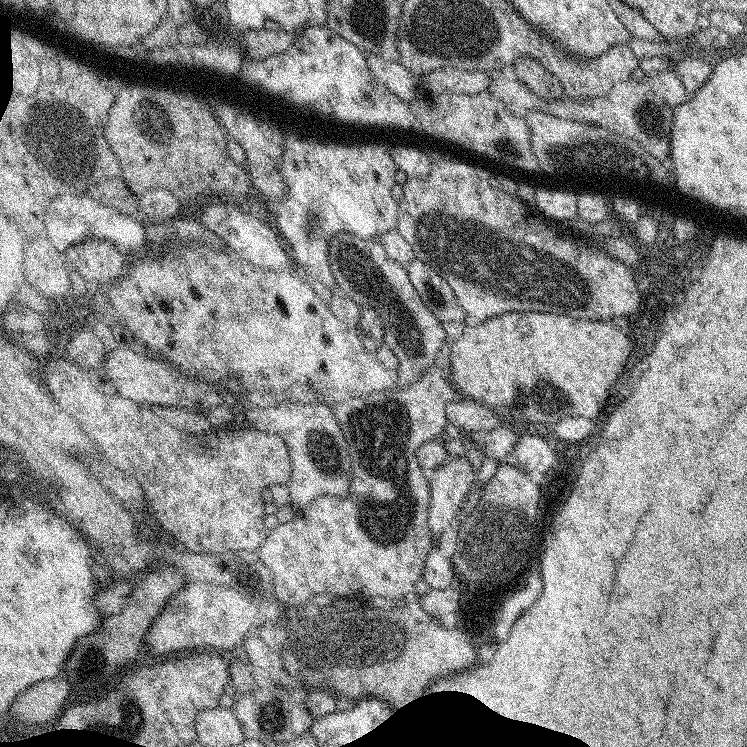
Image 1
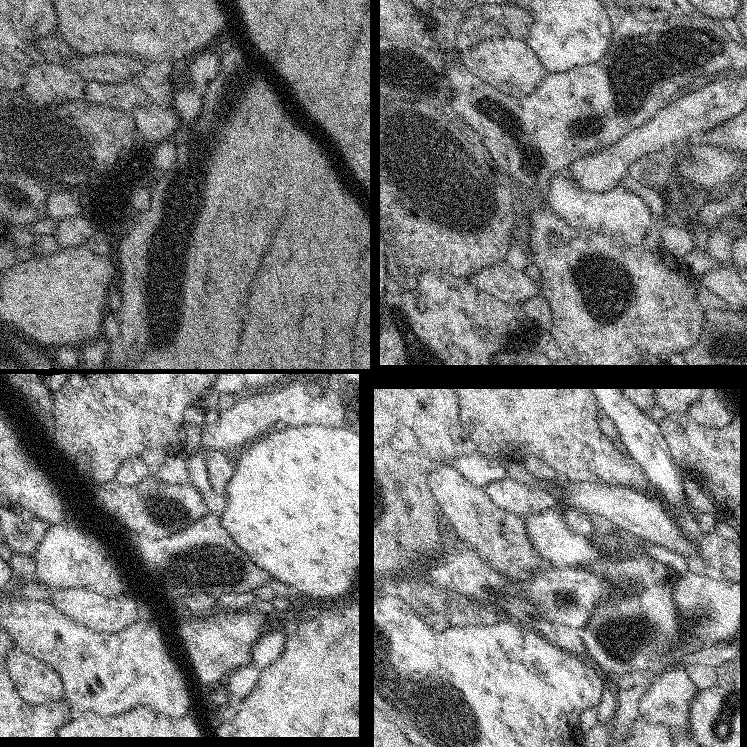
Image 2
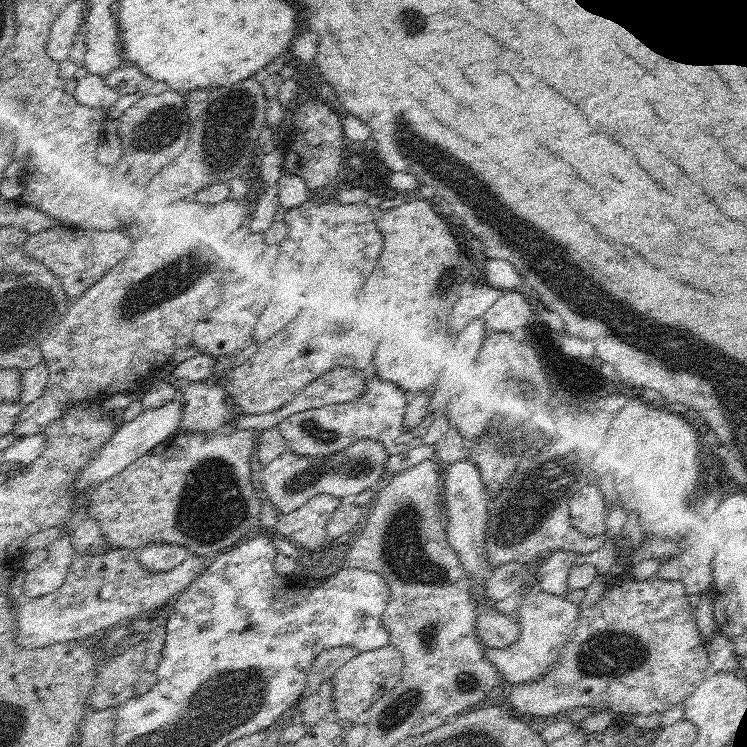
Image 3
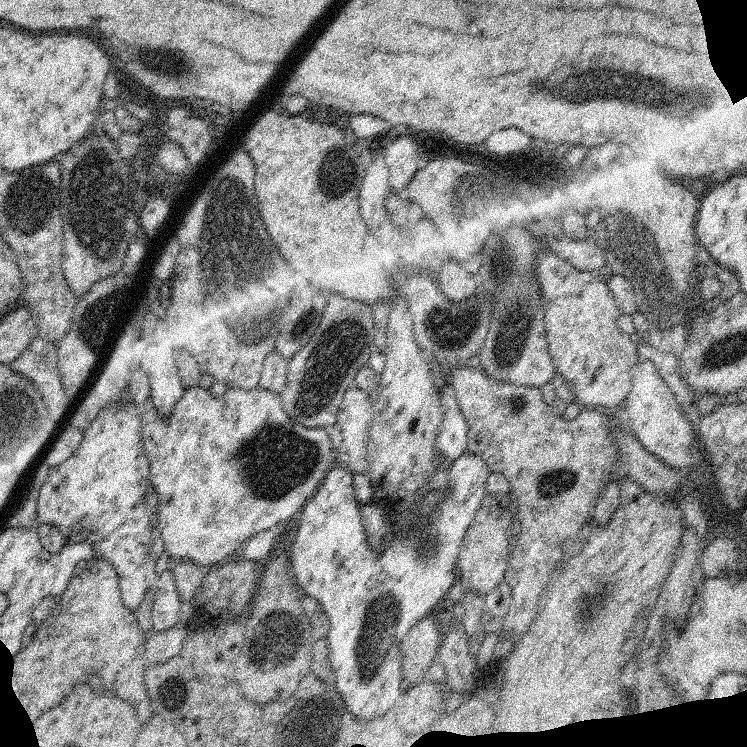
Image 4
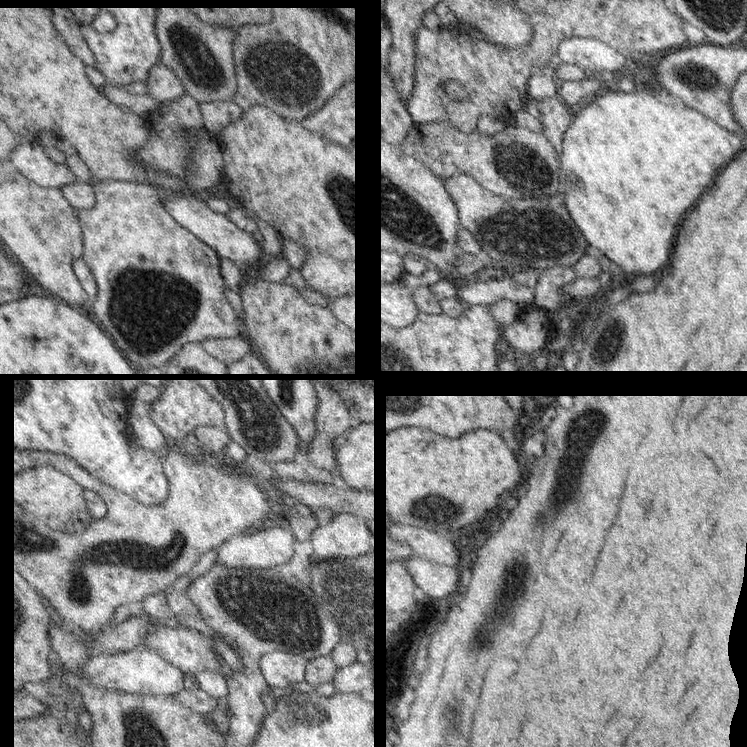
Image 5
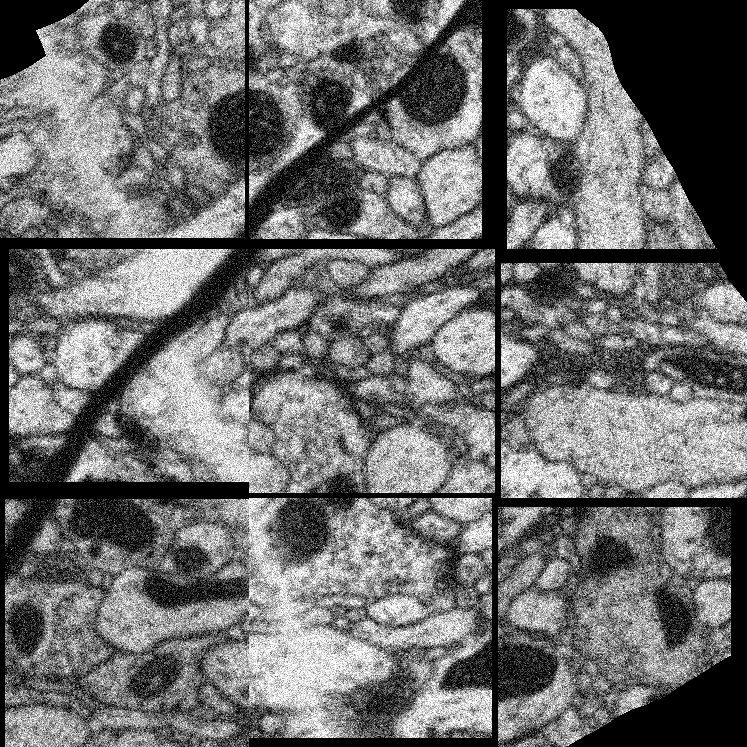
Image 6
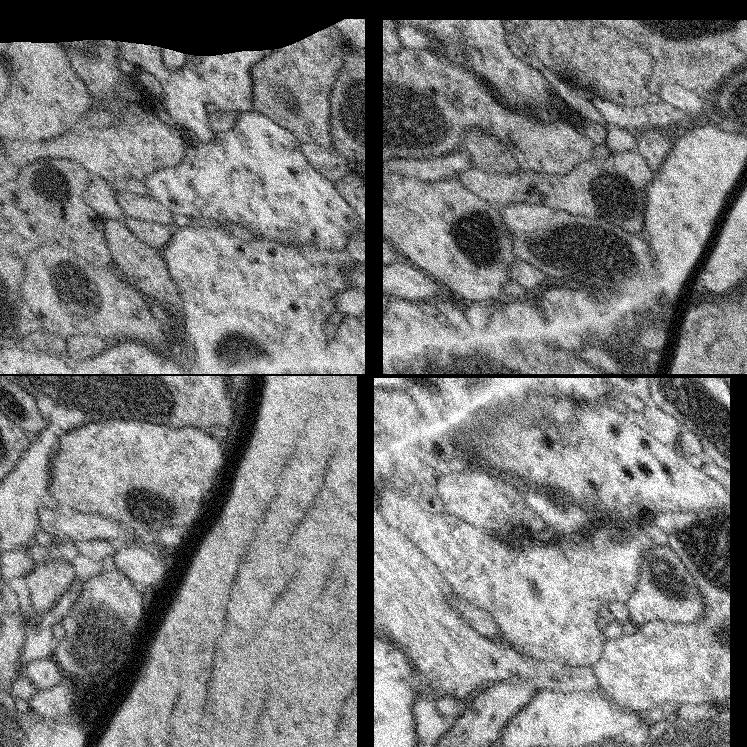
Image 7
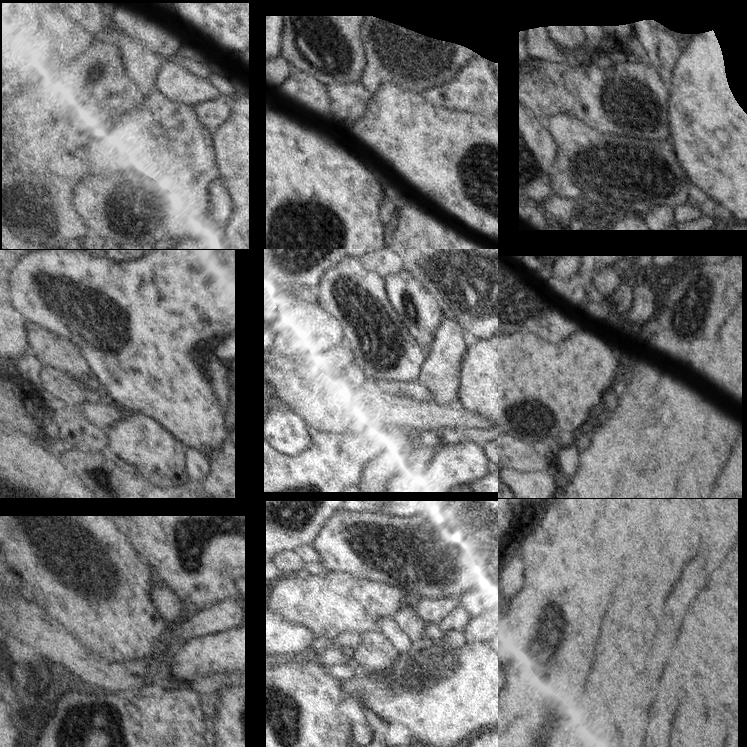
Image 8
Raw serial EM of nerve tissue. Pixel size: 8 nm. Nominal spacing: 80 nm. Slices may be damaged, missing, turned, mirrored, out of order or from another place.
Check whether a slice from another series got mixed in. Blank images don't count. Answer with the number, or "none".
6

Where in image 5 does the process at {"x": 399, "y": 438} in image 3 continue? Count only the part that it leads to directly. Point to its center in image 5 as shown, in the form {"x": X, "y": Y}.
{"x": 290, "y": 385}

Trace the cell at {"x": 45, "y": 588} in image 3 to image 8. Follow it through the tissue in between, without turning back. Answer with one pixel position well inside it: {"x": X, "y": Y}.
{"x": 173, "y": 81}

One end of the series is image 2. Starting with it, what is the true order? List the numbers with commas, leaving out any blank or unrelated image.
2, 3, 5, 8, 4, 7, 1

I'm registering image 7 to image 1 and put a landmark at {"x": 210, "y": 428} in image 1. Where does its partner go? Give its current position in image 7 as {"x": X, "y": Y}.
{"x": 540, "y": 547}

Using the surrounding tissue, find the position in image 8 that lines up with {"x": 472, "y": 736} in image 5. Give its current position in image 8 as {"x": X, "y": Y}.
{"x": 572, "y": 638}

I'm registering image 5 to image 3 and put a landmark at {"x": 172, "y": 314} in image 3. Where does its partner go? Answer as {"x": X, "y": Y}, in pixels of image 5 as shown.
{"x": 320, "y": 214}

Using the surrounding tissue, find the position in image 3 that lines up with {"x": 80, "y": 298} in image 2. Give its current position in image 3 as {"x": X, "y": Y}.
{"x": 654, "y": 425}

